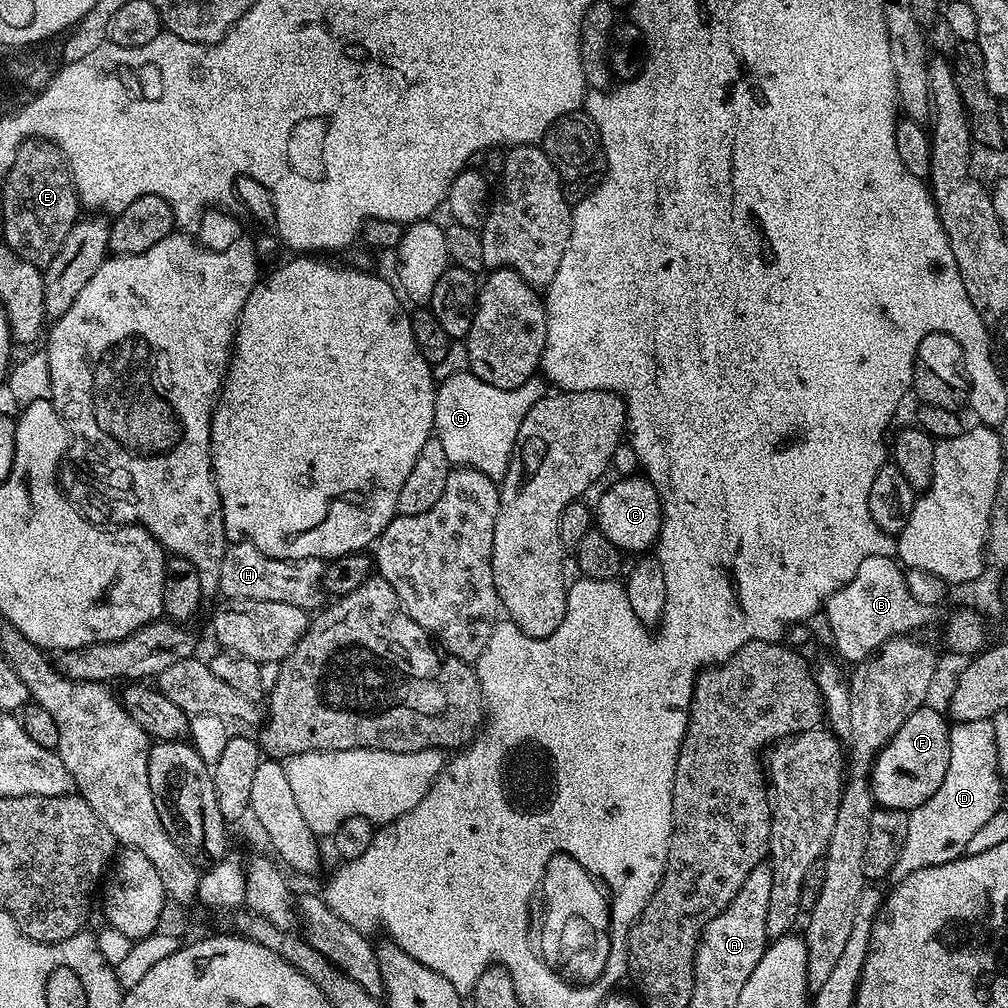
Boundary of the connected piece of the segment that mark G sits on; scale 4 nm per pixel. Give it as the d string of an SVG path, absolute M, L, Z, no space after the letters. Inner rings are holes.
M471 370L456 373L438 384L434 406L435 439L442 442L449 465L476 468L500 482L508 473L522 418L546 395L546 384L534 375L517 388L499 388L482 382Z

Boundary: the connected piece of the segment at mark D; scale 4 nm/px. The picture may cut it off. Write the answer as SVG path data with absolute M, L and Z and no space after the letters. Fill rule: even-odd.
M991 720L953 723L948 729L948 749L950 758L946 766L946 778L942 778L942 786L938 786L938 790L934 790L934 794L930 794L930 798L926 798L922 806L913 808L907 813L906 842L892 867L890 876L893 881L914 874L914 870L926 870L926 866L942 866L942 862L957 860L959 856L965 855L970 838L974 838L976 831L989 818L994 818L996 812L1001 811L1000 779L1002 779L1002 773Z

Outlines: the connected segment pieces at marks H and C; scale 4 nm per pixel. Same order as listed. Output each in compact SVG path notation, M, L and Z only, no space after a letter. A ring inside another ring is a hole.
M243 542L229 543L222 558L222 574L220 575L219 595L228 600L253 600L254 602L286 602L290 606L298 606L305 610L316 610L321 607L320 599L325 599L323 560L279 560L270 558L258 550L258 546Z
M635 474L623 478L613 479L613 484L605 490L600 496L600 501L594 504L594 524L614 546L618 546L621 553L636 552L635 554L644 554L655 545L660 539L660 524L664 521L664 506L661 504L656 488L643 475Z

